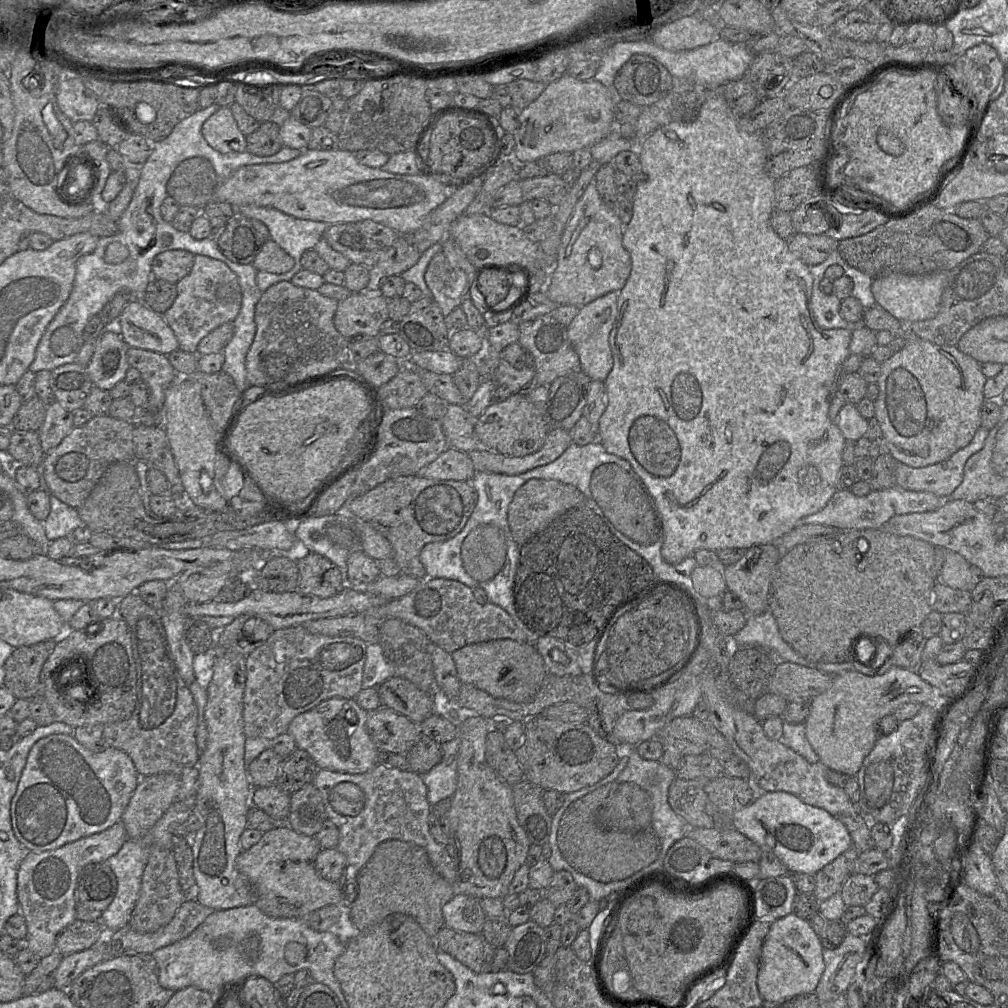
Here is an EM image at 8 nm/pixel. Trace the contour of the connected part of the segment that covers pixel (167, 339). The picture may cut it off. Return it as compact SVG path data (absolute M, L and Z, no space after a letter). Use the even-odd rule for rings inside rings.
M130 300L119 315L115 328L128 347L168 355L179 343L163 315L149 309L141 300Z

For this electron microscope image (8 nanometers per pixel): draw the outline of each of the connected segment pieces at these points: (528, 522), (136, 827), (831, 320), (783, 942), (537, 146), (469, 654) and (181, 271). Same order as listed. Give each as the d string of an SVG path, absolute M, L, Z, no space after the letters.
M531 479L515 492L508 507L507 517L512 537L519 546L522 546L555 518L585 503L585 495L574 486L557 480Z
M161 773L140 777L120 821L128 839L144 837L176 800L180 775Z
M813 282L811 309L816 323L824 329L845 328L854 330L864 326L861 322L846 321L840 314L841 301L834 294L825 294L820 289L820 282Z
M790 913L773 920L763 942L757 987L767 1005L781 1005L802 994L813 993L824 972L823 946L809 922Z
M565 73L547 84L537 99L519 111L513 161L530 162L557 152L573 153L592 147L613 130L614 105L611 88L595 79L579 81Z
M497 639L463 646L451 653L458 677L486 693L516 703L530 701L547 674L544 661L534 644L512 639Z
M168 250L157 254L151 264L152 278L176 284L192 269L194 255L186 250Z

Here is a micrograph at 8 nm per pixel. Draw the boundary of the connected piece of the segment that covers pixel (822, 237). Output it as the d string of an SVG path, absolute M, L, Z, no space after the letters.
M795 233L786 241L789 250L807 265L823 262L832 251L837 249L839 242L825 233Z

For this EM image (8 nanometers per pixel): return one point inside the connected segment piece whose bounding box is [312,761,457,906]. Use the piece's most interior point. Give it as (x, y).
(385, 803)

